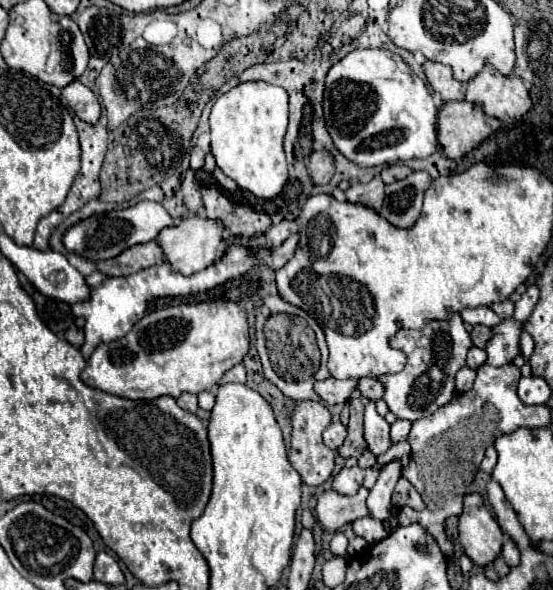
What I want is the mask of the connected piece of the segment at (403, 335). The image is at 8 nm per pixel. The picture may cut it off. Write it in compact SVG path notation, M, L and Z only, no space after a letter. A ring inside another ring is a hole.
M459 314L447 322L427 322L423 330L399 330L391 338L391 346L407 354L407 364L397 374L385 374L379 380L385 384L383 400L389 410L403 420L419 420L431 416L437 408L445 406L455 392L455 374L465 366L467 350L473 346L471 334L465 330L465 324ZM437 368L437 372L431 372Z

